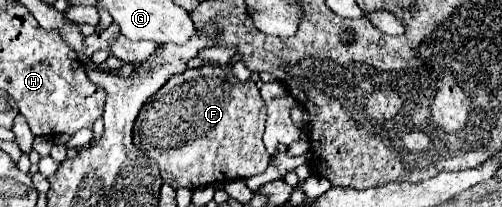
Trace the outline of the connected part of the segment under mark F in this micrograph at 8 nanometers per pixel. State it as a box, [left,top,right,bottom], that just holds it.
[134,65,270,189]

